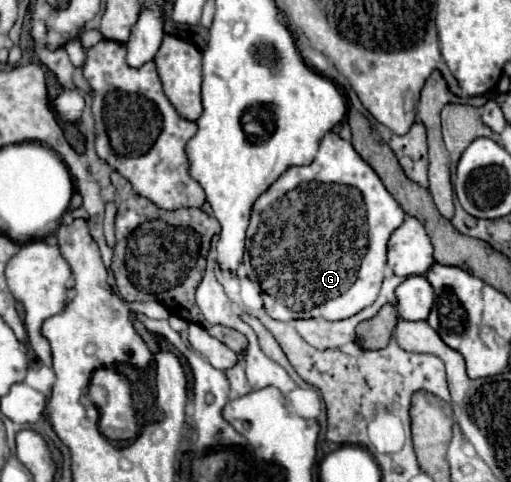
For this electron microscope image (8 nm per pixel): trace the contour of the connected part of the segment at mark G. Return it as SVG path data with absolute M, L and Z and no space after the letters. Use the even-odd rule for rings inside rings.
M328 132L322 138L322 144L318 148L316 158L312 160L312 164L308 166L298 166L298 168L288 168L266 192L262 192L262 196L258 196L258 200L252 206L252 216L250 216L250 226L246 232L246 252L250 254L250 278L254 272L256 282L260 284L262 292L264 292L264 306L268 310L268 314L274 320L296 320L296 318L324 318L324 320L344 320L350 318L354 314L358 314L360 310L364 310L366 306L370 306L382 286L384 280L384 266L386 266L386 244L390 234L404 222L404 210L398 206L398 202L390 196L390 192L384 188L382 180L378 178L378 174L358 156L358 152L354 150L354 146L346 140L342 140L336 132Z

